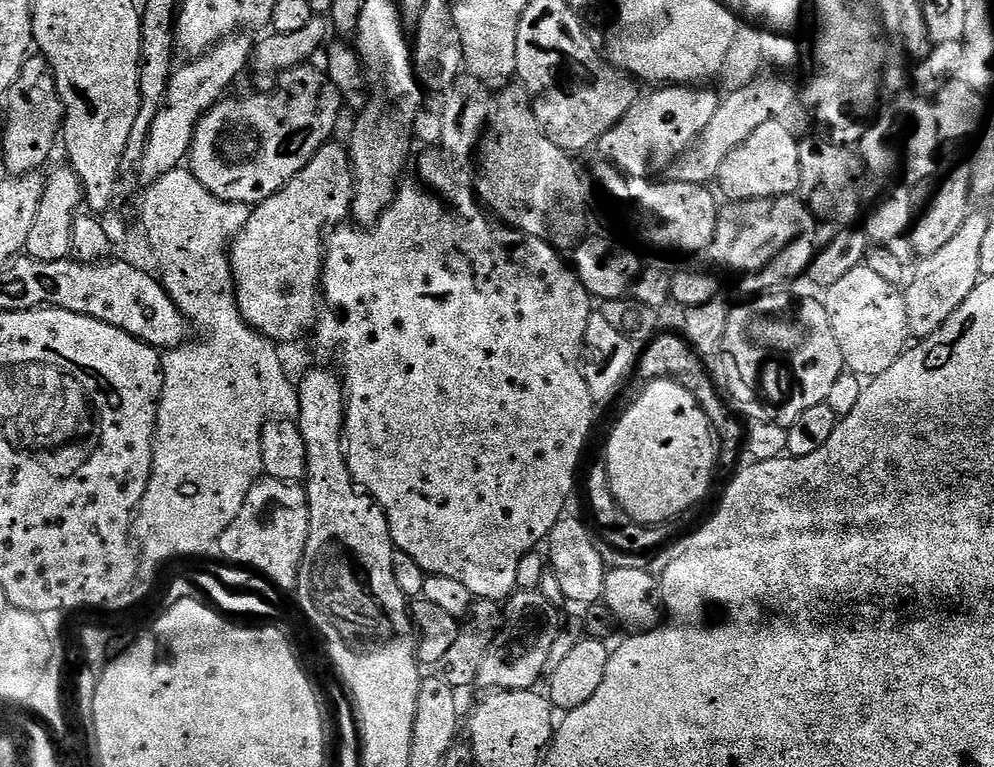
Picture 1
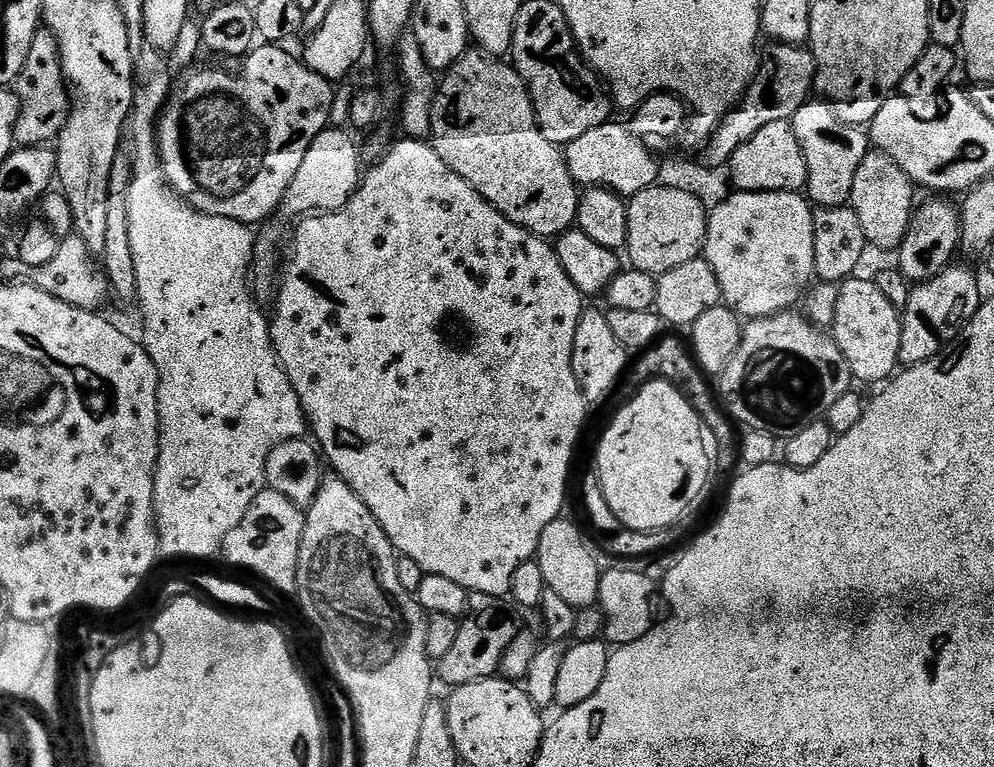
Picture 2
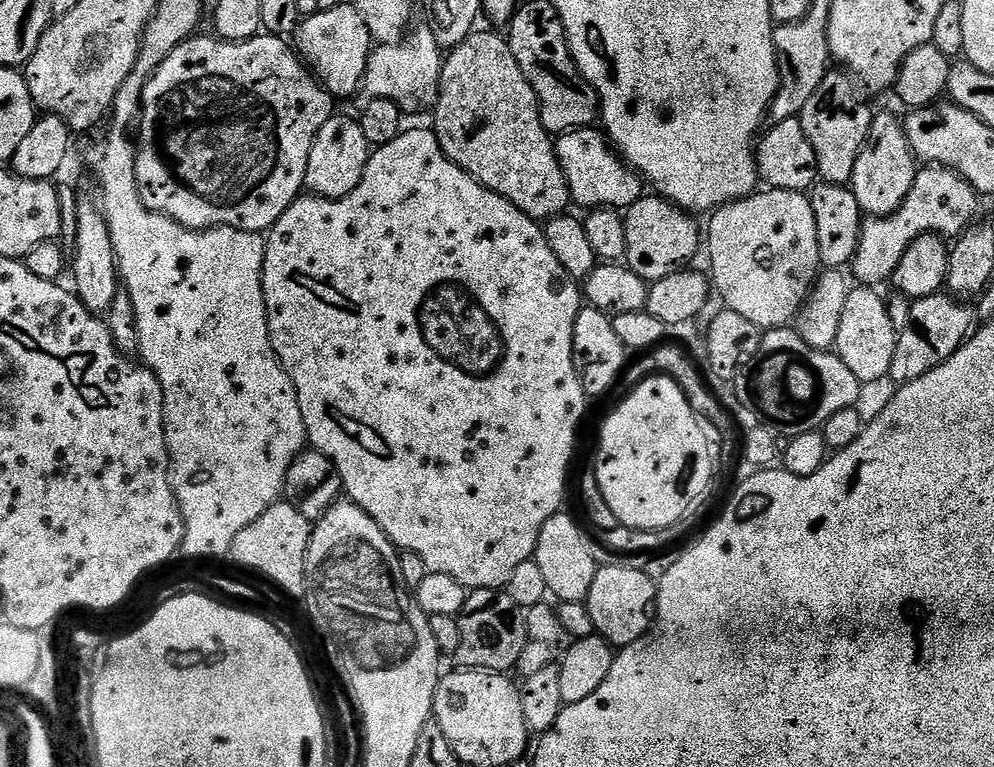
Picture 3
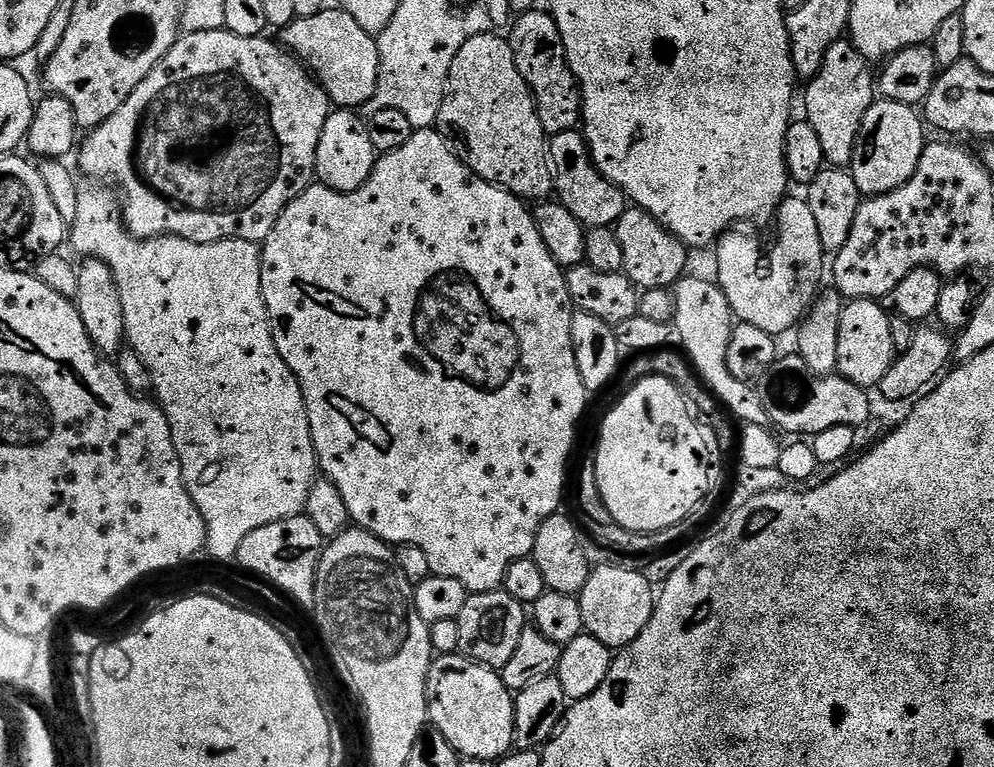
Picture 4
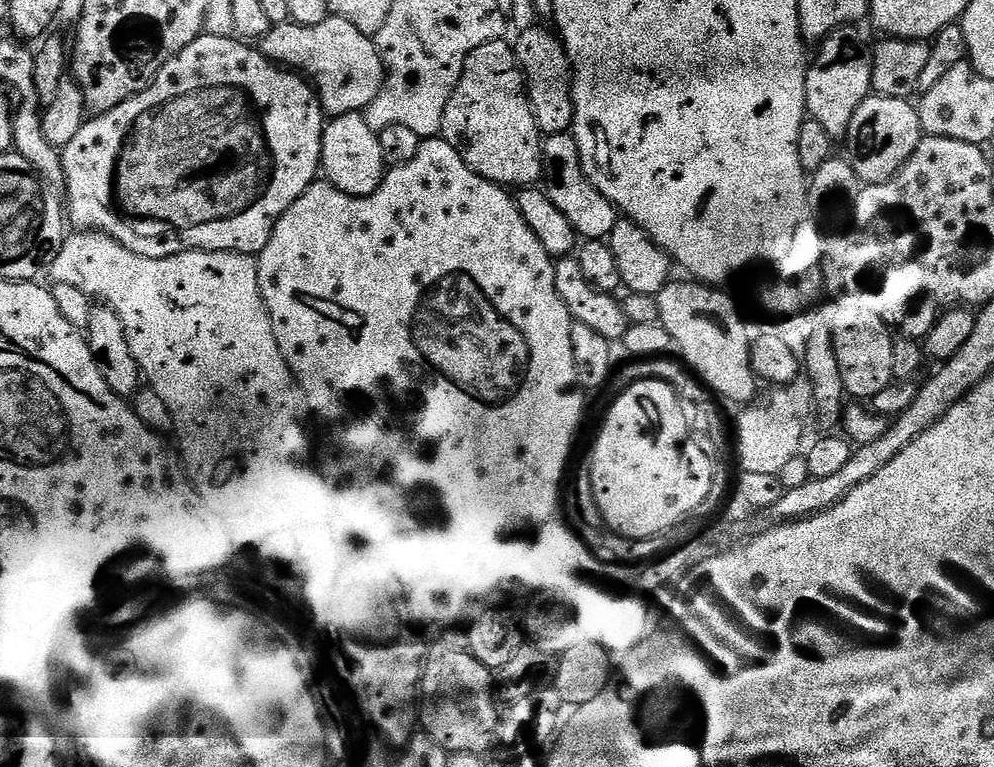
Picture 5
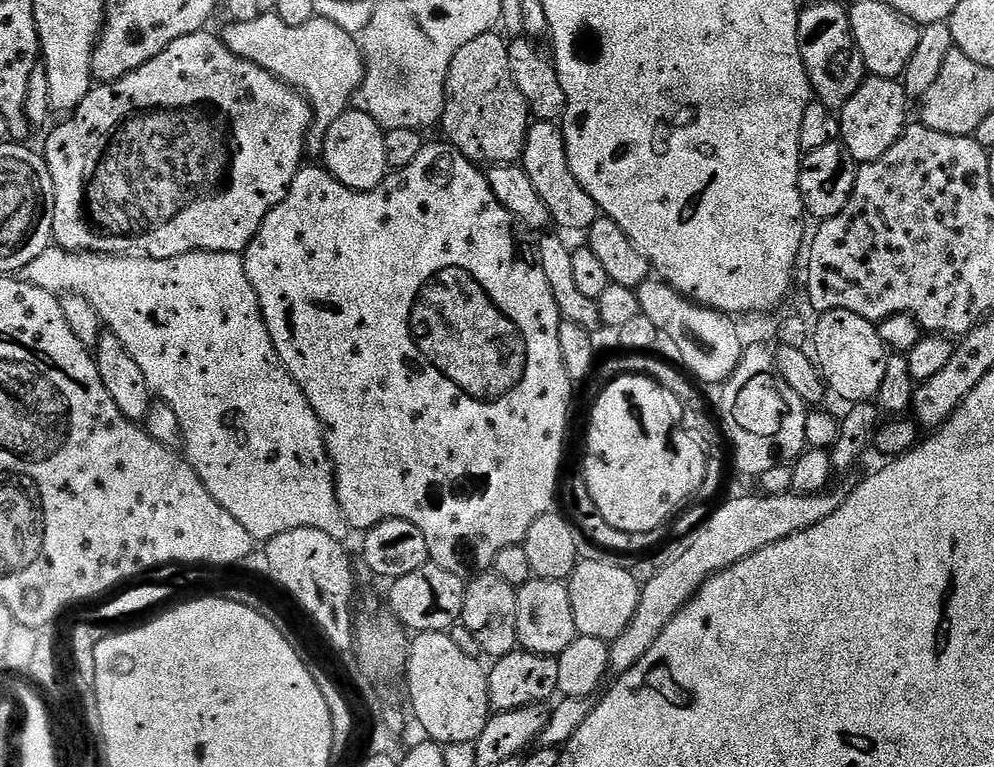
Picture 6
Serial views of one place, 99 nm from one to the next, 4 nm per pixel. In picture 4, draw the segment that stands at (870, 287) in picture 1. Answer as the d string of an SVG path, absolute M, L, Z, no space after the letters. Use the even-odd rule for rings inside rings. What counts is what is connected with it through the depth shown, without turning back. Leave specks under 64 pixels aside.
M848 300L841 310L838 322L838 358L835 371L854 386L875 389L893 366L898 353L890 338L890 315L883 303L874 300Z

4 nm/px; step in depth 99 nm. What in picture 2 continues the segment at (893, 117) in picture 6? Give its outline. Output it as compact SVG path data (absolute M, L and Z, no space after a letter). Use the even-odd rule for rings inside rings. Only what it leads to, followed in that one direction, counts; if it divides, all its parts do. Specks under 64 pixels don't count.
M870 150L866 158L862 158L862 166L858 166L858 174L854 174L850 207L854 214L858 214L862 234L873 249L881 248L884 252L890 251L891 248L891 252L899 249L911 226L914 205L917 203L915 191L917 192L917 189L906 170L902 170L902 166L898 166L898 162L890 158L890 154Z

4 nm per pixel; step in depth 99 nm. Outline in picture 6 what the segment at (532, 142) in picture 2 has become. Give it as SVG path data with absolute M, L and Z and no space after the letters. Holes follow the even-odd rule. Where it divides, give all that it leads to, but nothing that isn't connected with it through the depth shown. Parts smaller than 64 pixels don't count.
M495 31L482 34L472 42L467 42L458 50L450 62L448 81L445 84L445 112L442 127L447 143L467 156L473 162L485 160L488 166L512 166L524 155L524 144L528 140L530 113L523 94L512 77L508 44Z

